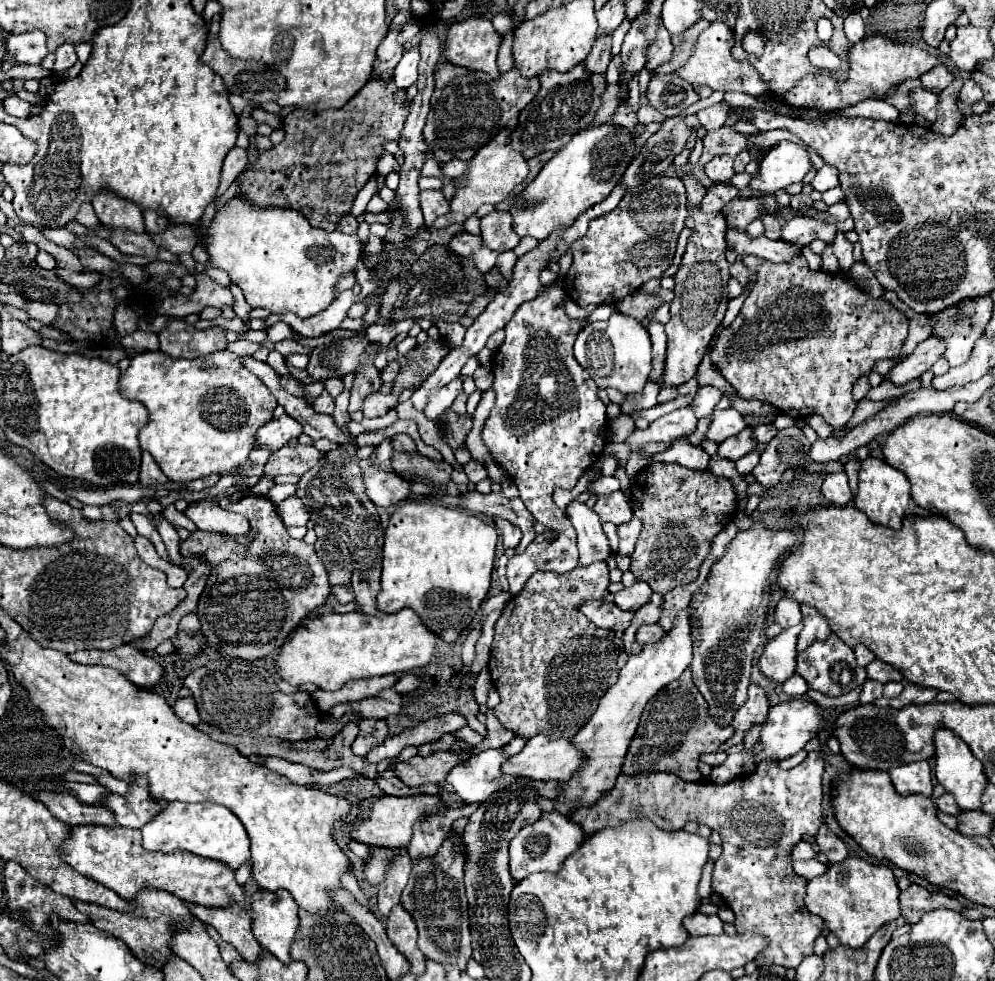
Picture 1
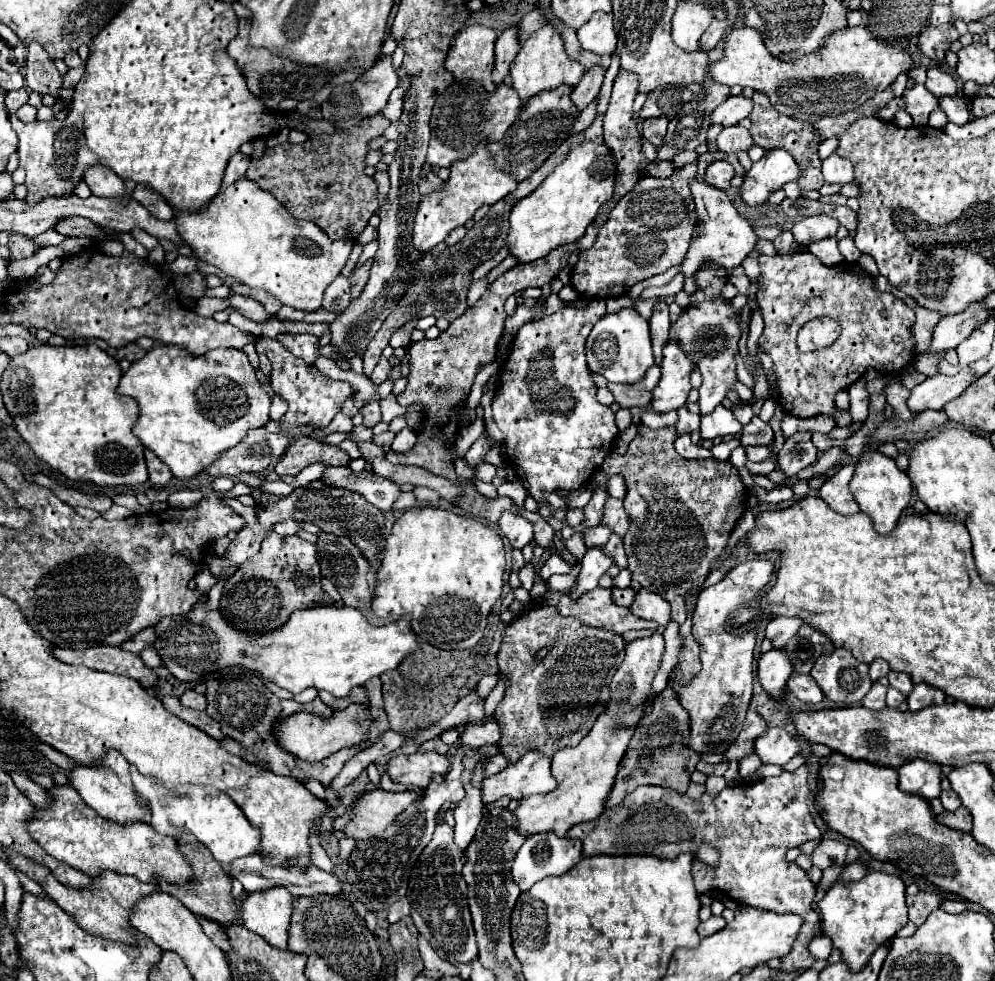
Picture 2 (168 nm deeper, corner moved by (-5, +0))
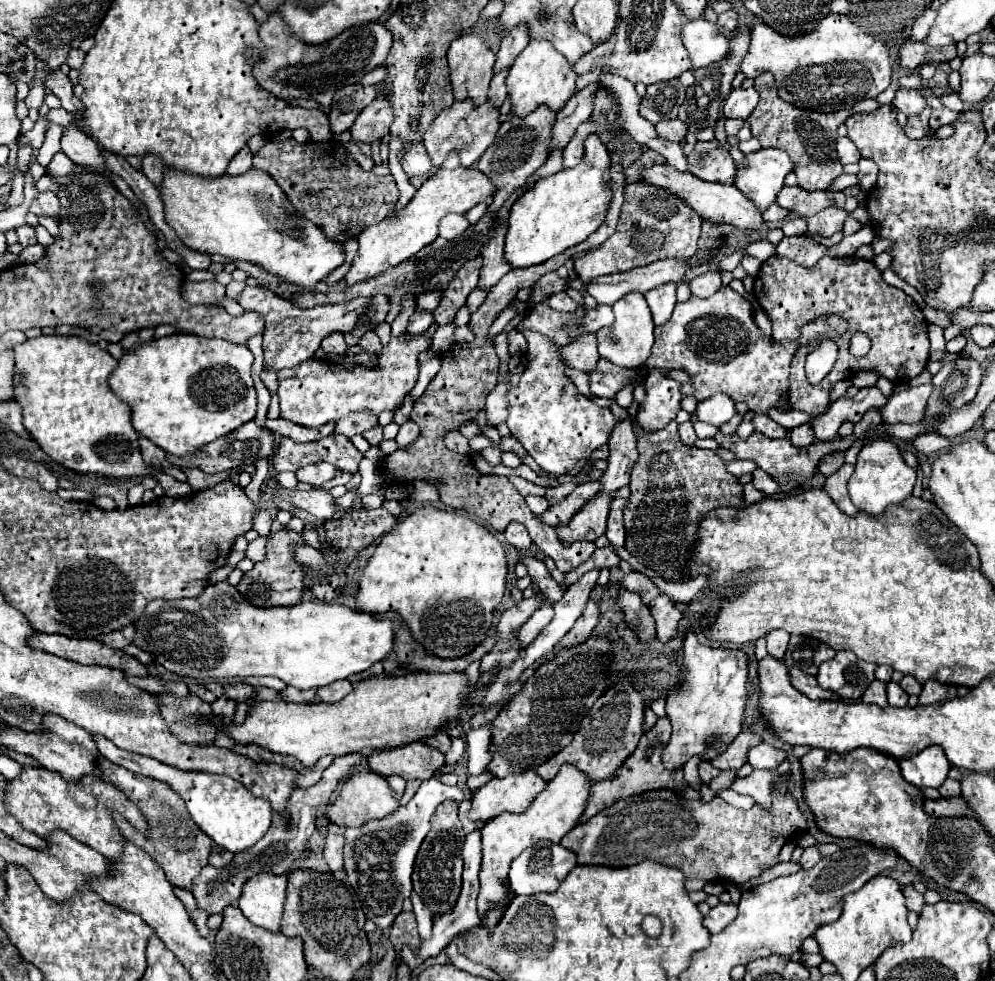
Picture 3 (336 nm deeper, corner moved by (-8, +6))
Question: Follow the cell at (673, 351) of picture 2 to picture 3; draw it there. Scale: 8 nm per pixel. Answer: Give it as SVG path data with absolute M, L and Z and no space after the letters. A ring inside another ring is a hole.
M650 371L644 387L646 399L640 403L634 421L644 431L658 431L676 419L680 411L680 383L668 379L662 371Z

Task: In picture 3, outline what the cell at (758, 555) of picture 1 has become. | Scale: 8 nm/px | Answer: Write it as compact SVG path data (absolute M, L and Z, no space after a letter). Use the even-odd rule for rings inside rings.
M688 633L684 639L684 663L684 683L666 699L666 713L674 731L662 751L662 763L674 771L682 769L692 755L698 755L702 761L712 761L724 753L742 729L746 705L748 659L742 651L704 647L696 633Z

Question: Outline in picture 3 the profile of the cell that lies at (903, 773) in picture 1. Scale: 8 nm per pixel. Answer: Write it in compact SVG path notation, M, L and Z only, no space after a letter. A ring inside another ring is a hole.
M932 745L910 759L900 759L900 769L902 769L902 777L914 787L918 789L934 787L936 789L948 777L950 763L942 747Z

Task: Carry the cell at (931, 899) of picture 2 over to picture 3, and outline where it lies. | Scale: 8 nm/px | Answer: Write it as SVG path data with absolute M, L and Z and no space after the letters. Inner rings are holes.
M902 885L902 893L904 893L904 897L906 897L906 907L908 907L910 911L920 913L922 907L924 907L924 897L922 897L912 885Z

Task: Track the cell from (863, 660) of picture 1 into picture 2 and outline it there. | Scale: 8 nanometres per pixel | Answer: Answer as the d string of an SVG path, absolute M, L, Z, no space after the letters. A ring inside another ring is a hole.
M875 659L873 663L869 663L869 677L873 679L873 681L877 681L879 677L885 677L889 673L889 665L887 665L887 661L883 661L883 659Z

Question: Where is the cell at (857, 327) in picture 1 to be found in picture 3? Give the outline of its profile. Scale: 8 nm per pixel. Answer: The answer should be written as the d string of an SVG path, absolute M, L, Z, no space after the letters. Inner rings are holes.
M774 255L762 263L762 269L754 281L754 295L772 319L774 341L796 341L804 325L824 315L838 315L848 321L846 335L840 335L836 331L828 331L822 335L822 339L834 337L838 341L840 355L834 369L820 381L820 385L812 386L808 383L804 370L806 355L812 351L814 343L802 345L794 355L790 371L790 401L794 409L814 415L822 413L829 404L830 387L840 379L852 379L858 371L870 369L890 379L892 383L902 383L910 381L912 377L918 377L930 361L928 323L920 307L902 289L888 285L872 261L860 257L836 259L824 255L814 267L806 269L786 257ZM856 331L864 331L872 341L870 353L862 359L854 359L848 351L850 337Z

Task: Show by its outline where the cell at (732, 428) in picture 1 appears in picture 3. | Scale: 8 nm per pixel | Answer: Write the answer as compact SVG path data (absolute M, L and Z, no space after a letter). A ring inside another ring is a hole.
M722 393L700 401L698 407L696 407L698 421L706 421L706 423L712 423L716 427L726 423L734 413L736 413L734 401L728 395L722 395Z

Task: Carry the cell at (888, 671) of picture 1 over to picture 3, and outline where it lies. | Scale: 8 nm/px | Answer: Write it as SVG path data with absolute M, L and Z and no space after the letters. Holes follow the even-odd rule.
M906 675L906 677L900 681L900 687L902 687L908 695L920 695L920 691L922 691L922 685L920 685L914 677L910 677L910 675Z

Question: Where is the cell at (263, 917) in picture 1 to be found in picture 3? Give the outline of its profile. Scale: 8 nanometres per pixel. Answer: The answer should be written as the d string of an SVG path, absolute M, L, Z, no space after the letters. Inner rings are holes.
M254 875L238 899L240 911L258 927L280 931L282 907L286 897L286 875Z

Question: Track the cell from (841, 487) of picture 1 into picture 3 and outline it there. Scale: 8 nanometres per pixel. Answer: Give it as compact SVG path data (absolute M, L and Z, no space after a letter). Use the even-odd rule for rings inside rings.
M842 465L834 475L830 475L830 477L826 477L826 483L824 483L824 491L830 495L830 499L838 505L838 509L842 511L842 513L846 513L846 515L856 515L858 513L858 509L854 507L854 503L850 501L850 497L848 497L848 489L846 489L846 485L848 485L848 479L850 479L850 475L854 473L854 465Z

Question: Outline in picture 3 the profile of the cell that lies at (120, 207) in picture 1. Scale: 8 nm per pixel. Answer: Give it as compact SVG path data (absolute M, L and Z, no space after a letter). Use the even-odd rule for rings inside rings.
M68 125L62 135L62 151L78 165L94 171L104 169L104 157L98 151L98 145L94 139L90 139L84 131L78 131L78 127Z

